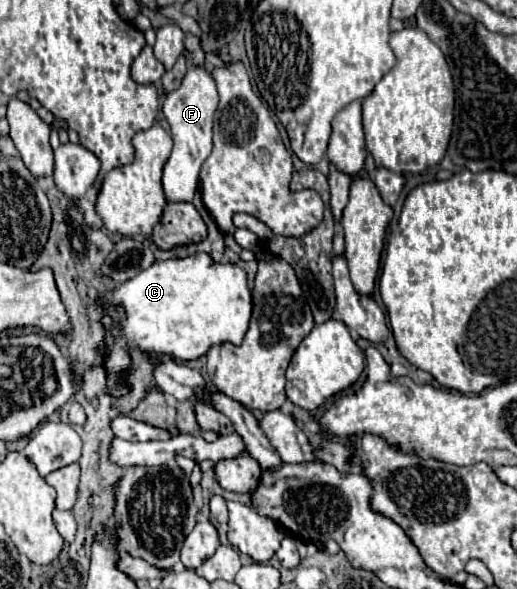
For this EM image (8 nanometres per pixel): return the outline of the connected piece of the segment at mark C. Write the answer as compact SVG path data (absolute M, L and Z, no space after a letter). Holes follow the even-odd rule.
M204 252L188 256L188 258L176 258L176 260L164 260L164 262L154 262L150 268L134 276L132 280L126 280L118 284L114 290L104 292L104 296L98 296L98 306L104 310L100 316L100 324L104 328L104 370L106 370L106 388L110 396L126 396L132 388L122 380L122 372L132 370L132 360L130 360L130 346L136 346L140 352L154 356L154 354L164 354L170 358L178 358L184 362L196 360L208 352L214 344L220 342L232 342L240 344L250 322L252 314L252 296L250 288L246 284L246 272L238 268L236 264L218 264L212 262L212 258ZM118 308L124 310L124 316L118 316ZM108 310L114 310L110 314Z

